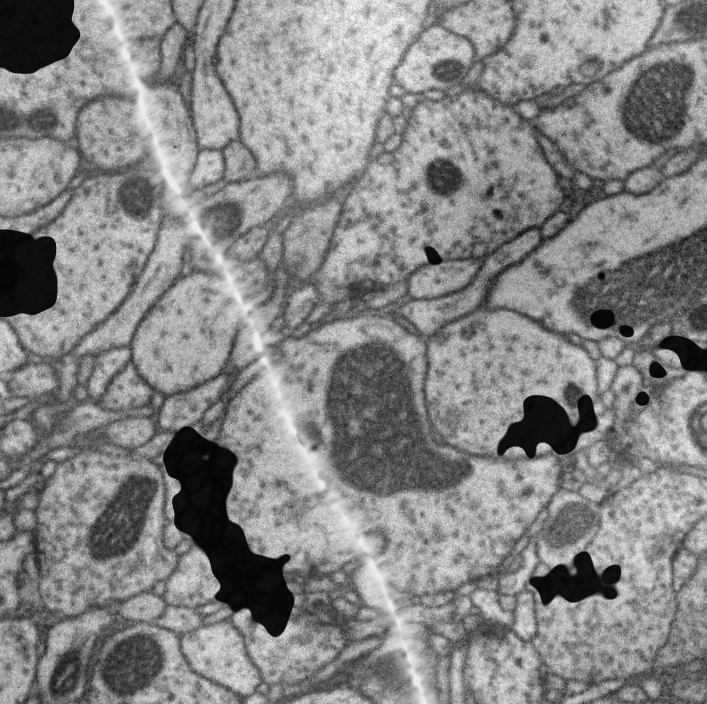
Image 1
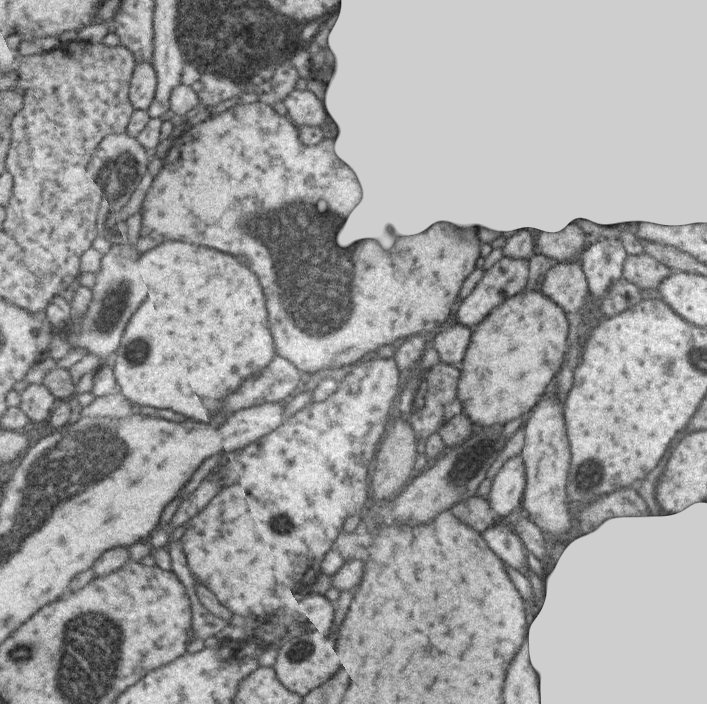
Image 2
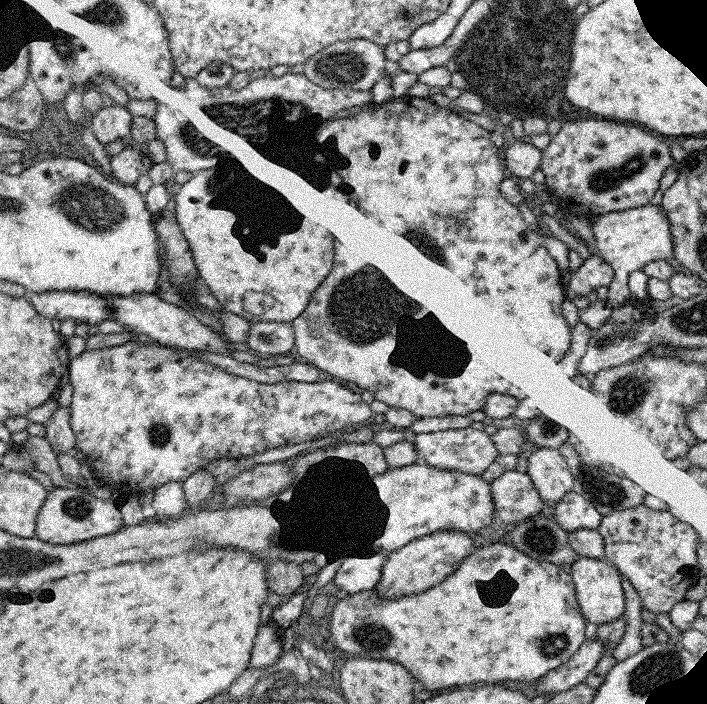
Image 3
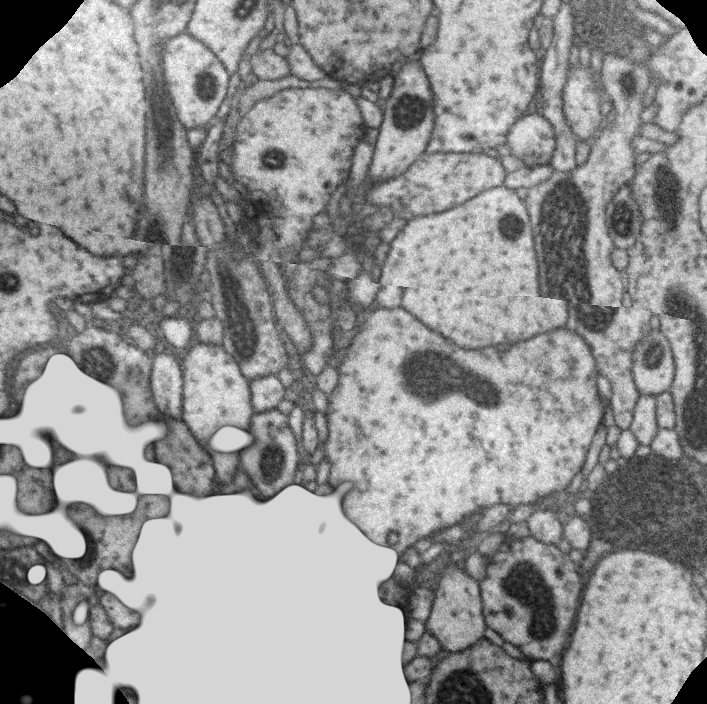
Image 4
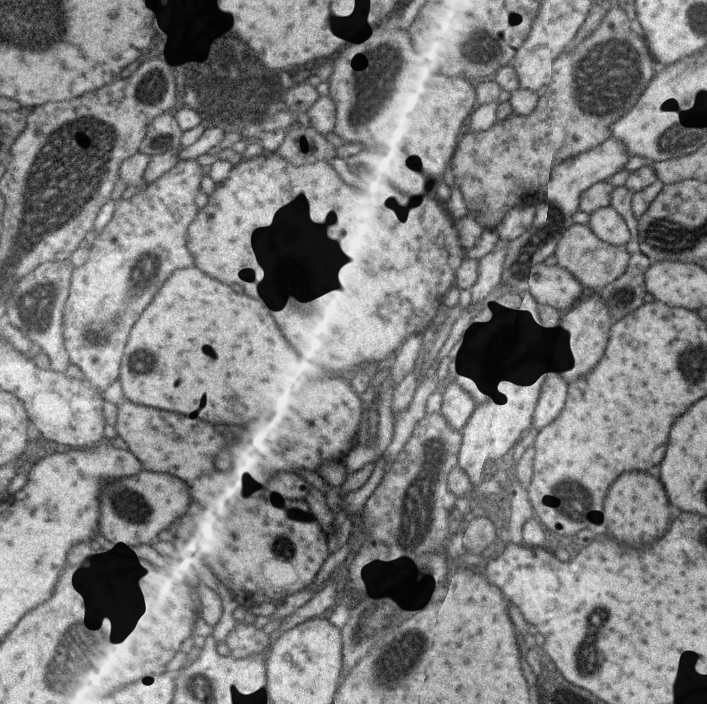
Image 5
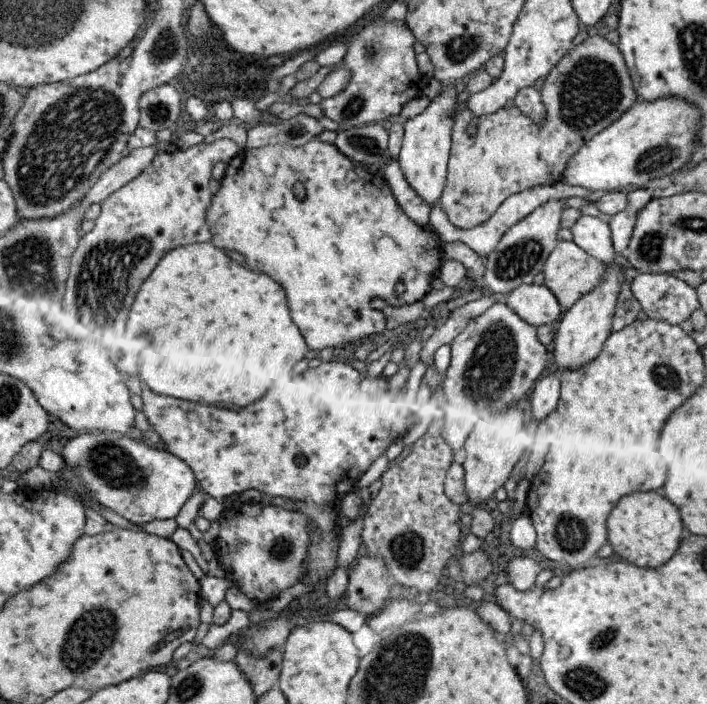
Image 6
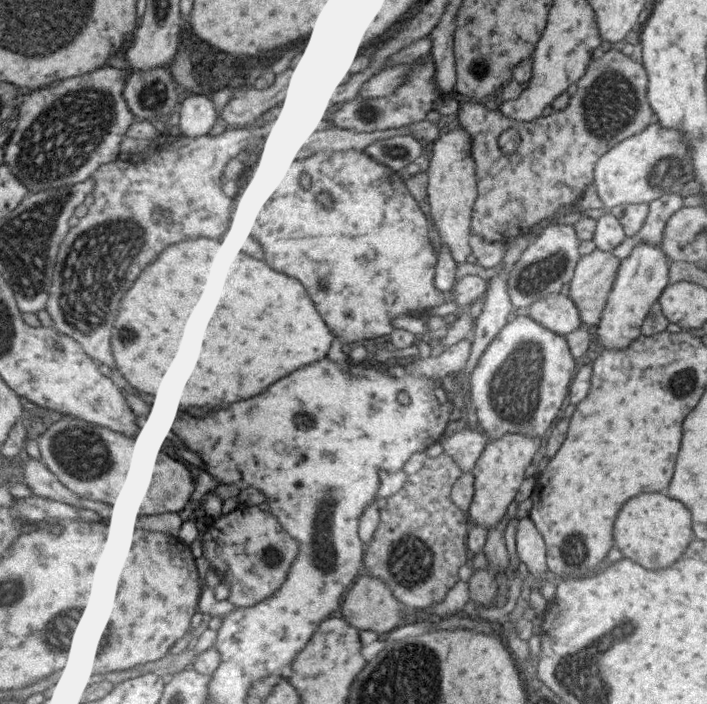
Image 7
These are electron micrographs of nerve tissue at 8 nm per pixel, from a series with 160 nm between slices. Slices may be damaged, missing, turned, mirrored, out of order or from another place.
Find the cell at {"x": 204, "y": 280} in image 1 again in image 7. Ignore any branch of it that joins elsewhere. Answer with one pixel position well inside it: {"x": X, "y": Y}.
{"x": 501, "y": 468}

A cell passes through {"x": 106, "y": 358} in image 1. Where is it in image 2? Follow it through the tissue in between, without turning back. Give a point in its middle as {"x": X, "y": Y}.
{"x": 602, "y": 260}

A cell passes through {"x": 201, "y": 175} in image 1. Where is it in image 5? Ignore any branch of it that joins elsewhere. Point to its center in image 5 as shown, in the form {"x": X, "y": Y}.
{"x": 551, "y": 401}

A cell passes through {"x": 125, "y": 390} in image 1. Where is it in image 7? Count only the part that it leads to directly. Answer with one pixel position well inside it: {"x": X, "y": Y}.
{"x": 556, "y": 312}

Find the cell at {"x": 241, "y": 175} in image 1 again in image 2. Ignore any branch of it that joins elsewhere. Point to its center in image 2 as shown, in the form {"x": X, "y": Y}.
{"x": 475, "y": 511}

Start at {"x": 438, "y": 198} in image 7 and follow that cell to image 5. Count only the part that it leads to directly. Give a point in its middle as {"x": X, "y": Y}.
{"x": 431, "y": 137}

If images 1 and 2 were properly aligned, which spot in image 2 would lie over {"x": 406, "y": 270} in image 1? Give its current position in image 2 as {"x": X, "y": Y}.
{"x": 300, "y": 418}

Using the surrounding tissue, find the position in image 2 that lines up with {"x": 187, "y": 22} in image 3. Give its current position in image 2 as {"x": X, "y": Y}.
{"x": 2, "y": 287}

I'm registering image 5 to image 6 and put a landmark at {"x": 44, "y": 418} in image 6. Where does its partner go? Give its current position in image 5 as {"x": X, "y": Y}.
{"x": 30, "y": 435}

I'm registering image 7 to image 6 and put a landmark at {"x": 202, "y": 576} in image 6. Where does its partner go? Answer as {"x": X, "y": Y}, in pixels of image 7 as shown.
{"x": 200, "y": 576}

